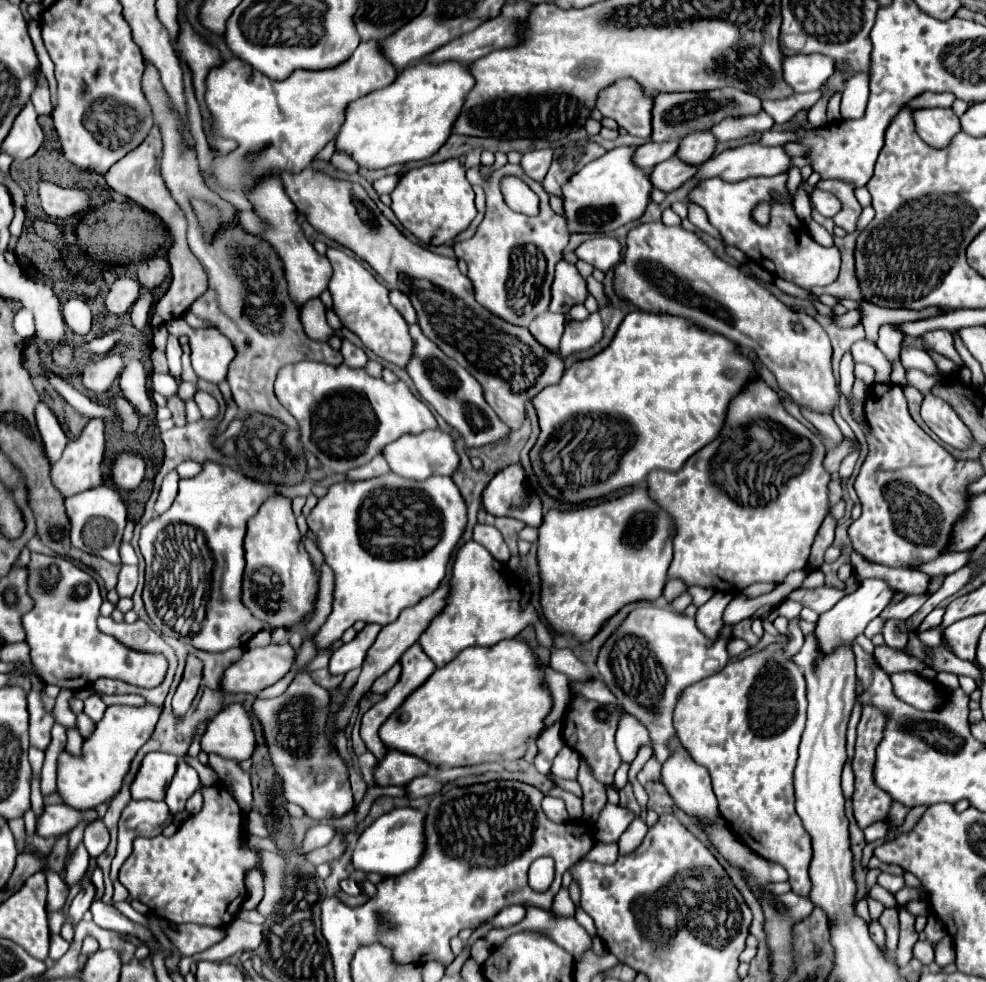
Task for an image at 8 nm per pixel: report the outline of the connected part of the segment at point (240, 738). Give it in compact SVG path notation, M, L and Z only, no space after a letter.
M234 702L220 710L202 736L202 750L216 752L224 758L246 760L256 748L254 728L244 704Z

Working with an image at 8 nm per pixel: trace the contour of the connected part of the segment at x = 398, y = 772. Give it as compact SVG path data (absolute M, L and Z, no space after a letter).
M390 750L372 770L378 786L404 786L412 778L428 772L430 772L430 764L398 750Z

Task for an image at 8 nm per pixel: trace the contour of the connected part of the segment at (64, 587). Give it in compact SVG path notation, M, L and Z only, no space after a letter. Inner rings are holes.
M32 552L26 570L28 594L34 600L34 608L22 616L22 626L30 646L32 666L46 684L80 690L88 682L94 682L98 676L106 676L152 688L164 680L168 668L164 656L134 652L98 630L96 620L102 596L96 580L88 572L76 568L62 556L44 556L36 552Z

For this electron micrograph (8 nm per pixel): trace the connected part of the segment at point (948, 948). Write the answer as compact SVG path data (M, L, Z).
M944 936L940 942L936 942L934 950L936 950L936 964L940 964L940 966L946 966L946 964L954 962L954 958L956 958L950 936Z

